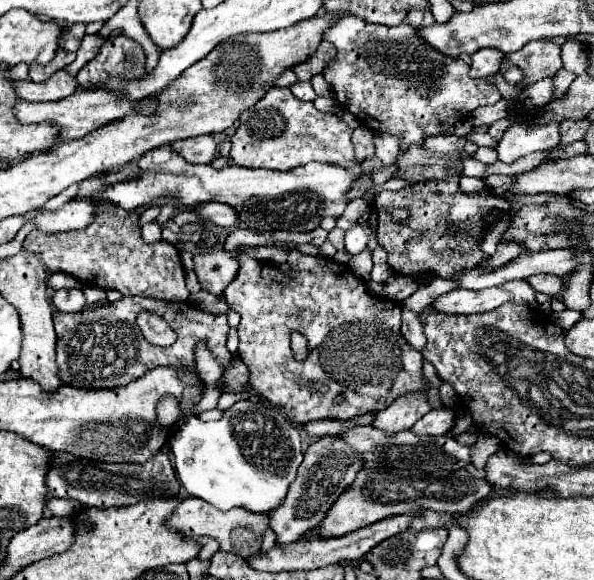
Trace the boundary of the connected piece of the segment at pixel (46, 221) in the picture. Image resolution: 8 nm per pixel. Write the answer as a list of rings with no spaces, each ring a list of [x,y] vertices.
[[[93,197],[89,199],[73,199],[59,207],[55,213],[41,213],[35,219],[35,227],[43,229],[43,233],[61,233],[71,229],[85,229],[93,221]]]

